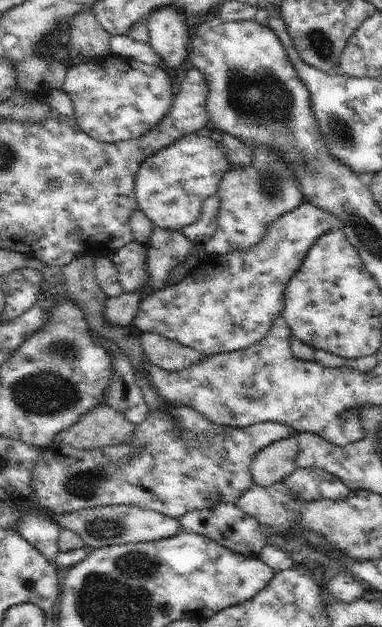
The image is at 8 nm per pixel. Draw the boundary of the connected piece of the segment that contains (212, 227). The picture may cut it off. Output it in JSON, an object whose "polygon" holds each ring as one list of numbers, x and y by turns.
{"polygon":[[212,195,204,201,204,205,201,217,179,230,189,241,193,241,199,247,205,245,216,232,216,213,220,206,219,196]]}

